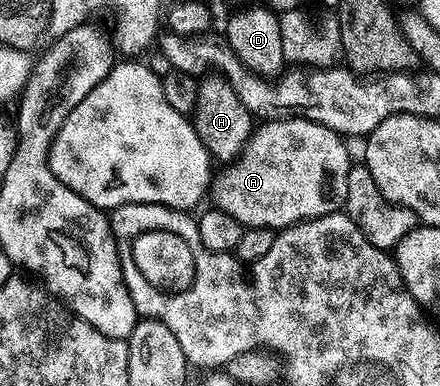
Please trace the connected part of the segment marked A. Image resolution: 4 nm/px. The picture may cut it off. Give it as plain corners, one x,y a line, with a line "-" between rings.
273,119
260,122
251,132
251,137
237,161
224,166
220,175
218,172
213,183
214,206
229,213
229,217
237,217
244,228
282,229
322,215
342,212
347,205
349,169
353,165
353,159
343,143
346,143
344,136
308,119

